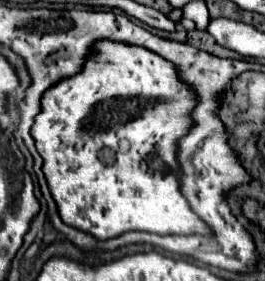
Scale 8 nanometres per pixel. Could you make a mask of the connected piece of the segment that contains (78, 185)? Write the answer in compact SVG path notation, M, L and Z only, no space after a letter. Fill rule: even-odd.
M99 41L99 45L95 45L95 49L91 49L91 57L87 57L87 65L83 65L83 73L77 73L75 77L67 77L67 81L59 81L55 85L51 85L43 97L41 97L41 113L35 115L35 125L31 127L31 135L35 139L35 147L39 151L39 155L43 157L43 173L49 185L49 191L57 203L57 211L59 217L63 219L65 225L71 225L75 229L83 229L83 233L91 233L95 239L111 239L111 237L119 237L127 231L145 231L145 233L157 233L157 235L211 235L211 227L205 225L205 221L191 211L189 201L183 197L181 191L181 169L179 169L179 141L187 135L187 131L193 127L193 119L191 119L191 109L197 107L197 95L191 93L191 89L187 89L187 85L183 85L179 81L179 69L175 69L175 65L171 65L169 61L165 61L163 57L159 57L157 53L151 53L149 49L143 49L139 45L123 45L119 41ZM157 155L159 157L159 167L155 171L151 171L147 159Z

